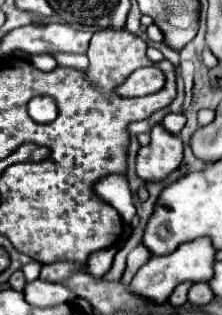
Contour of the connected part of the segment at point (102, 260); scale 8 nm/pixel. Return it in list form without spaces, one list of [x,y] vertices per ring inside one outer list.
[[[116,246],[108,248],[108,250],[100,250],[100,252],[92,252],[92,256],[88,256],[86,260],[86,272],[92,278],[104,278],[104,274],[110,270],[114,254],[116,254]]]

